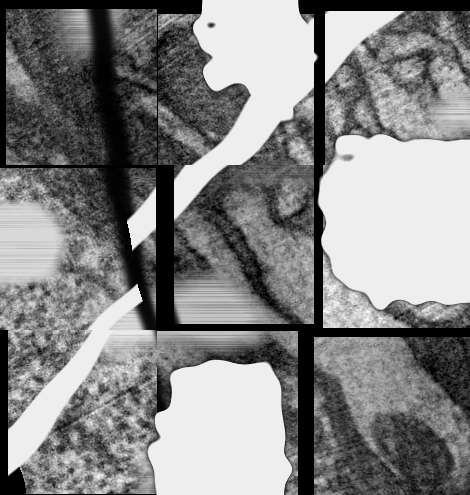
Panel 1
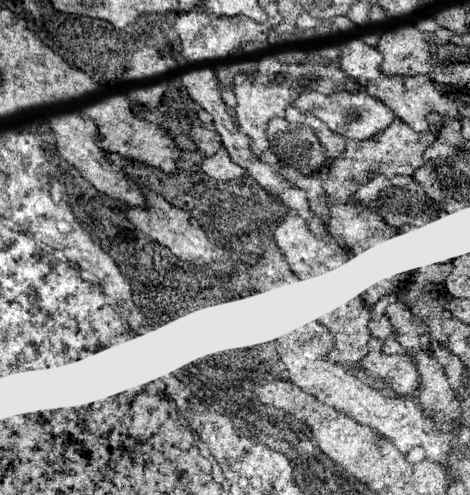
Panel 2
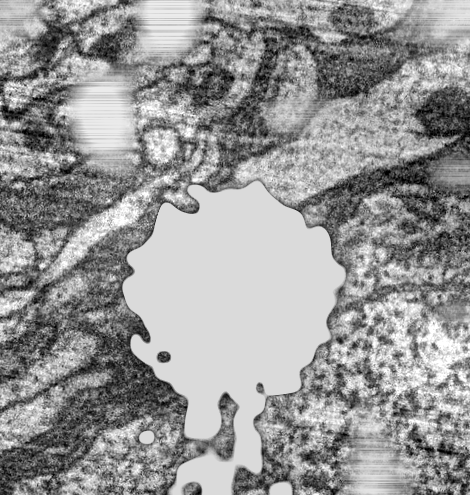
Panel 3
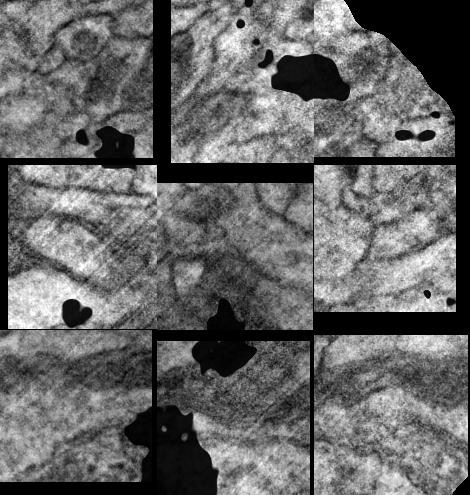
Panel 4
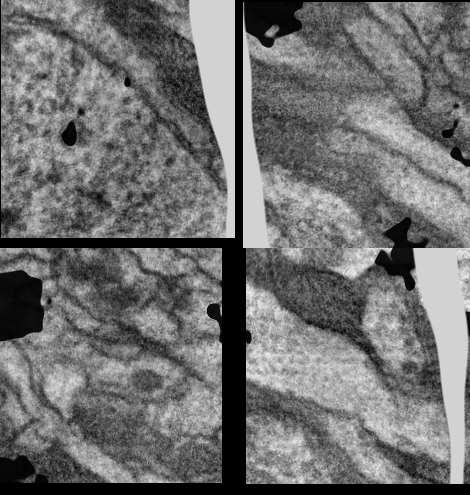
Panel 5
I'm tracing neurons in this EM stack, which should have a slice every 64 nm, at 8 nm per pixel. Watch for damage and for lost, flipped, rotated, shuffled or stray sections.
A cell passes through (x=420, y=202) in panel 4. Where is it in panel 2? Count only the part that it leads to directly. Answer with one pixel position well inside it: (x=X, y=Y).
(x=389, y=346)

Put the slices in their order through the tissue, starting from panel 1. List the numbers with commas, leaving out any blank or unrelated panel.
1, 3, 5, 2, 4

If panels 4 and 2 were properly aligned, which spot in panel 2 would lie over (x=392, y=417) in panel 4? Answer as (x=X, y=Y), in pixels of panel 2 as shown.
(x=258, y=479)

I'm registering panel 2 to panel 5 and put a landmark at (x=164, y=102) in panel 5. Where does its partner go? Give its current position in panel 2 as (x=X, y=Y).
(x=138, y=313)

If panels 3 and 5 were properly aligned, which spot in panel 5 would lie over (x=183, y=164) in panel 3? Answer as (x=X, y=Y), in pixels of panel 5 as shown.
(x=40, y=405)

